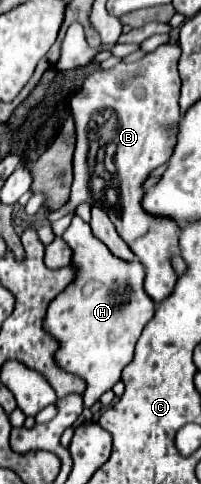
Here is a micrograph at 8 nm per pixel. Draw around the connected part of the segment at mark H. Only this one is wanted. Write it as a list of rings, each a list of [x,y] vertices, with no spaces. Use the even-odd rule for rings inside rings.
[[[77,214],[65,230],[63,240],[73,250],[71,268],[75,270],[75,278],[49,302],[43,328],[59,344],[55,364],[85,380],[87,390],[83,394],[83,404],[91,408],[103,392],[111,390],[121,380],[121,372],[133,360],[135,344],[145,324],[155,314],[155,304],[147,298],[143,288],[143,264],[139,260],[123,262],[115,258],[115,254],[95,238],[91,226]]]

